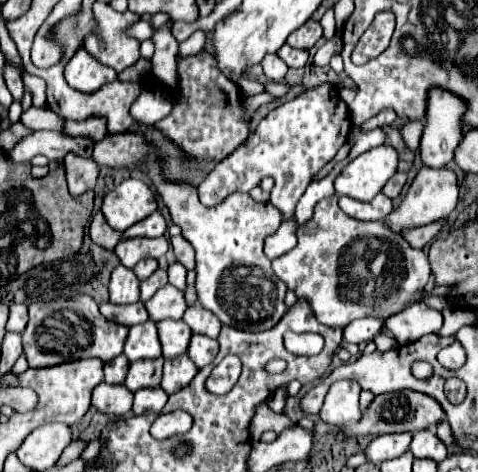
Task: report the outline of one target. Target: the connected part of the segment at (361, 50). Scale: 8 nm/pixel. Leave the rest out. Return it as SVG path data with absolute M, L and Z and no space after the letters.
M381 11L379 15L375 15L373 23L361 35L357 47L351 53L353 63L363 65L363 63L379 57L389 47L393 29L395 29L395 15L391 11Z

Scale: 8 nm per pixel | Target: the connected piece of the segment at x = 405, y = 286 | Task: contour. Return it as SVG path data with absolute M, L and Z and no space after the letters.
M337 195L323 199L315 205L311 221L297 229L297 247L273 261L275 275L297 293L297 297L307 297L315 317L327 327L343 329L347 323L361 317L387 319L387 315L399 313L409 303L415 303L425 291L431 269L427 253L423 249L411 247L401 235L395 235L383 221L357 221L347 217L339 205Z

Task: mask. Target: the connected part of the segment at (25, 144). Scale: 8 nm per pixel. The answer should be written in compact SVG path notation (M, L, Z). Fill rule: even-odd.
M33 131L31 135L23 137L11 151L11 159L15 163L29 163L35 155L45 155L49 161L61 161L67 153L77 153L81 157L91 157L91 141L69 137L57 131Z

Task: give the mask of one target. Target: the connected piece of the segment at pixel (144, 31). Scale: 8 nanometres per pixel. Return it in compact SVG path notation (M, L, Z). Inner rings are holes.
M139 21L139 23L133 23L131 27L127 27L127 35L137 37L137 39L141 39L141 41L151 39L151 35L153 35L153 33L155 33L155 31L151 29L149 21Z

